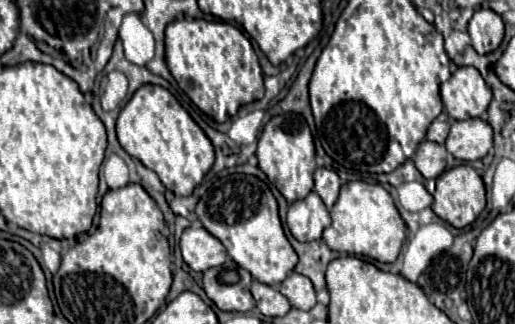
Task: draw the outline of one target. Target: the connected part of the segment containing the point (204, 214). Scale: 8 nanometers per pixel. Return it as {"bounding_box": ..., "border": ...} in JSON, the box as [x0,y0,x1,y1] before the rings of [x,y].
{"bounding_box":[196,174,298,286],"border":[[[228,174],[220,176],[208,194],[204,194],[196,206],[196,214],[204,228],[224,242],[228,256],[248,270],[254,280],[274,286],[280,284],[296,266],[298,256],[288,242],[280,216],[278,204],[272,196],[268,184],[256,176],[248,174]]]}

